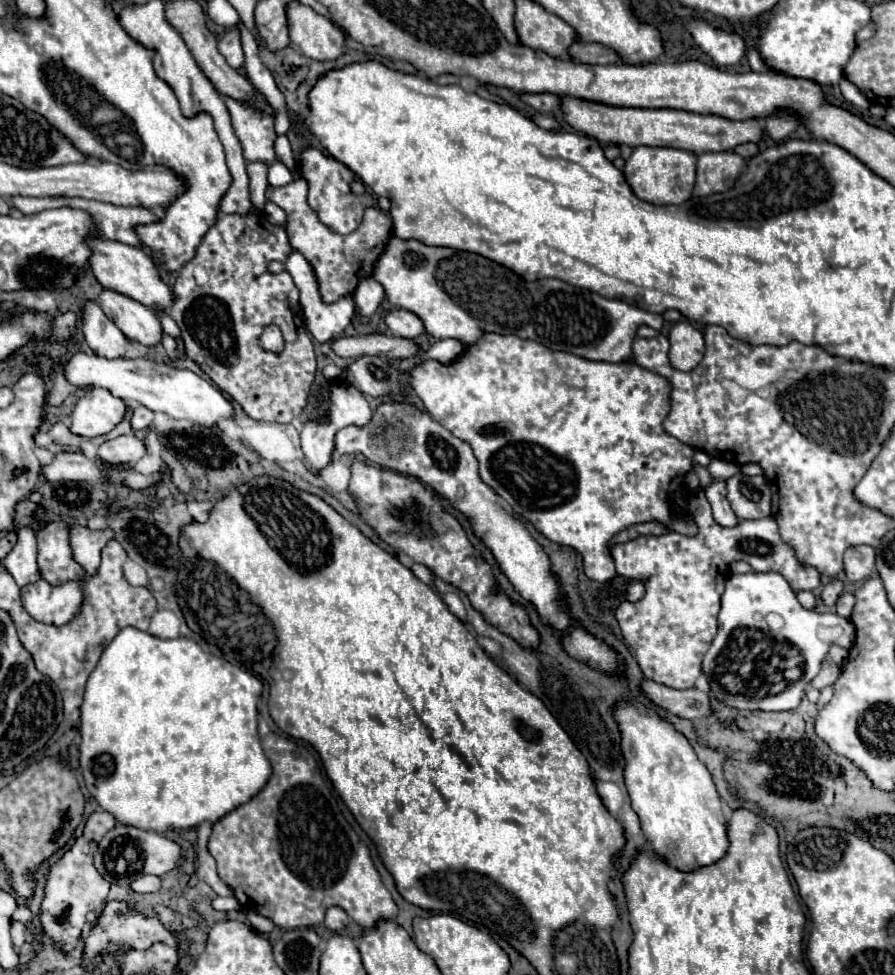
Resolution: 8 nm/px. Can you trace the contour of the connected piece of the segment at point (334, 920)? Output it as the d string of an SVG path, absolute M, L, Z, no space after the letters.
M329 907L327 915L325 915L325 927L333 933L341 933L349 923L349 917L343 909L339 907Z

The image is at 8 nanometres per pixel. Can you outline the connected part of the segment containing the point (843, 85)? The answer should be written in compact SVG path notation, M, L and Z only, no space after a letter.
M845 77L842 78L839 86L841 94L849 103L862 110L867 110L870 107L871 102L867 97L865 97L865 95L863 95L863 93Z

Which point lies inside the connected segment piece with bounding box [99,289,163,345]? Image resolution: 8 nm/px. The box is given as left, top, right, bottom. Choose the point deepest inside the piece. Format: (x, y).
(138, 322)

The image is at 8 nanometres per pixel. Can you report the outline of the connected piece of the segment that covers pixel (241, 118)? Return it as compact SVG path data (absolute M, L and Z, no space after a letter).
M227 97L225 105L231 113L231 123L243 147L245 159L273 163L275 161L273 141L277 137L273 129L273 117L233 97Z

